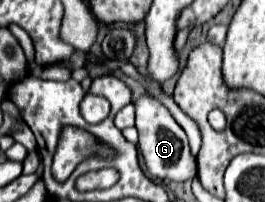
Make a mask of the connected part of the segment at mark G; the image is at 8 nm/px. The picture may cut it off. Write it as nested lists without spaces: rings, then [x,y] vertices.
[[[142,96],[134,104],[136,104],[136,128],[140,132],[138,148],[144,156],[150,176],[158,180],[174,180],[174,182],[196,178],[196,160],[190,154],[186,132],[172,118],[168,108],[152,96]]]

